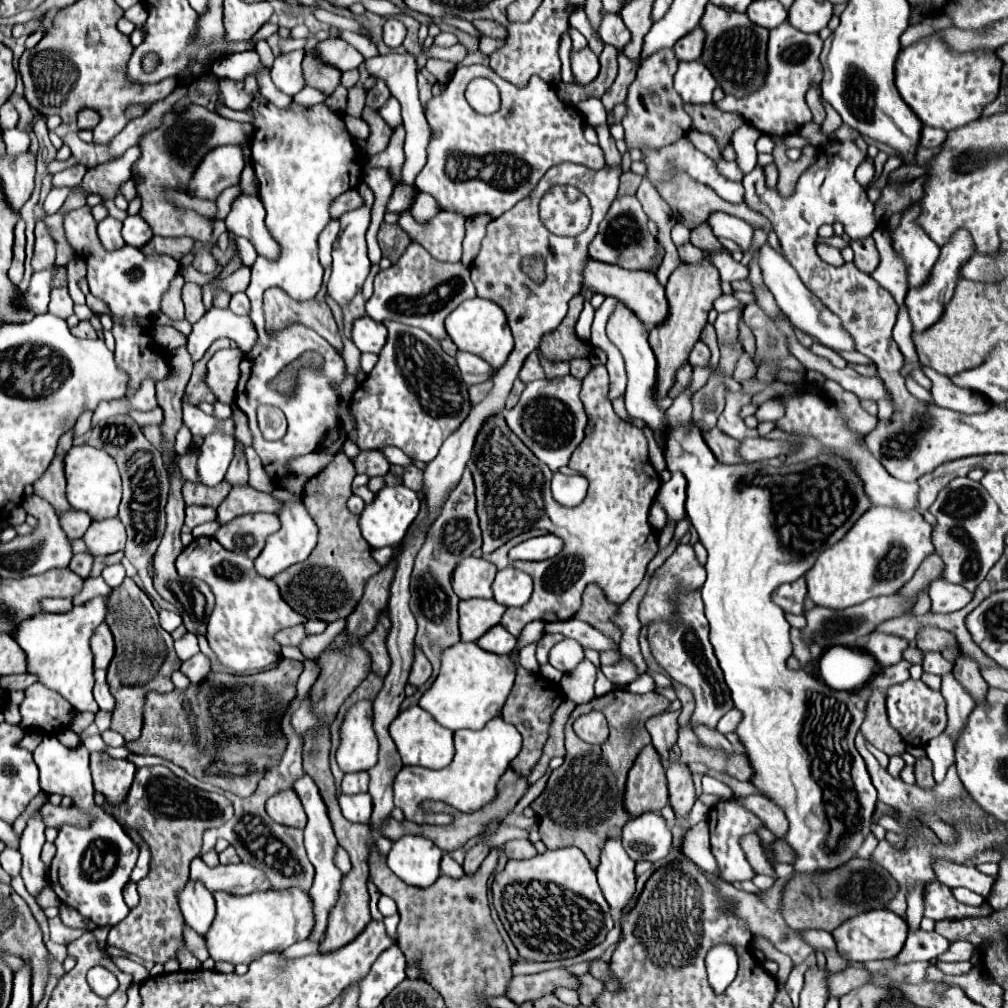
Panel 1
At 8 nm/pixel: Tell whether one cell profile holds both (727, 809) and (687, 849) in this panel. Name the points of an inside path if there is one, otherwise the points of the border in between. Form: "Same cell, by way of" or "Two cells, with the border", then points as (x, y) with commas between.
Two cells, with the border (706, 820), (707, 823), (710, 825), (711, 851), (718, 865), (717, 877)

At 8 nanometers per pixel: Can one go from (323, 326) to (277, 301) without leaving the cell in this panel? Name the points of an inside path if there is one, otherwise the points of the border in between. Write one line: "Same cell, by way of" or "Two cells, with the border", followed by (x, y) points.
Same cell, by way of (300, 309)

